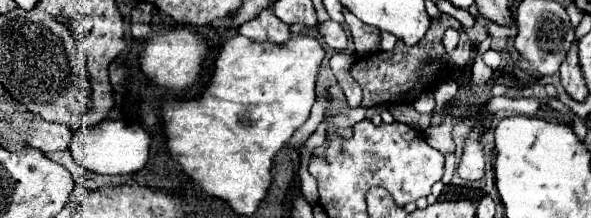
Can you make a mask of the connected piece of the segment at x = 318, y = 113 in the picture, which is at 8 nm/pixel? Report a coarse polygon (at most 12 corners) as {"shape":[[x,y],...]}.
{"shape":[[330,96],[318,98],[308,122],[290,138],[290,146],[302,142],[318,128]]}

